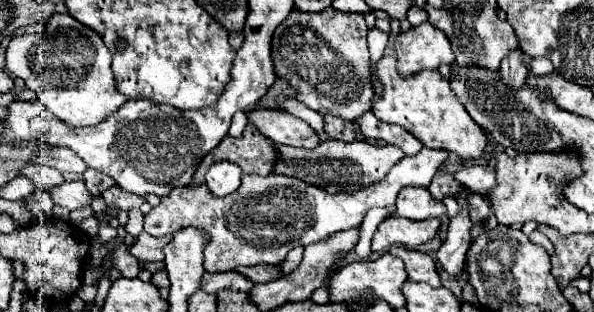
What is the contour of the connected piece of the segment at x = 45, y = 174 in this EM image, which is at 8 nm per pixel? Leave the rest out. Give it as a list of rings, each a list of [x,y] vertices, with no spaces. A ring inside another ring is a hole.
[[[36,163],[22,167],[20,169],[20,175],[28,177],[38,191],[50,191],[52,187],[64,183],[62,173],[56,173],[56,169],[44,167],[44,165],[36,165]]]

